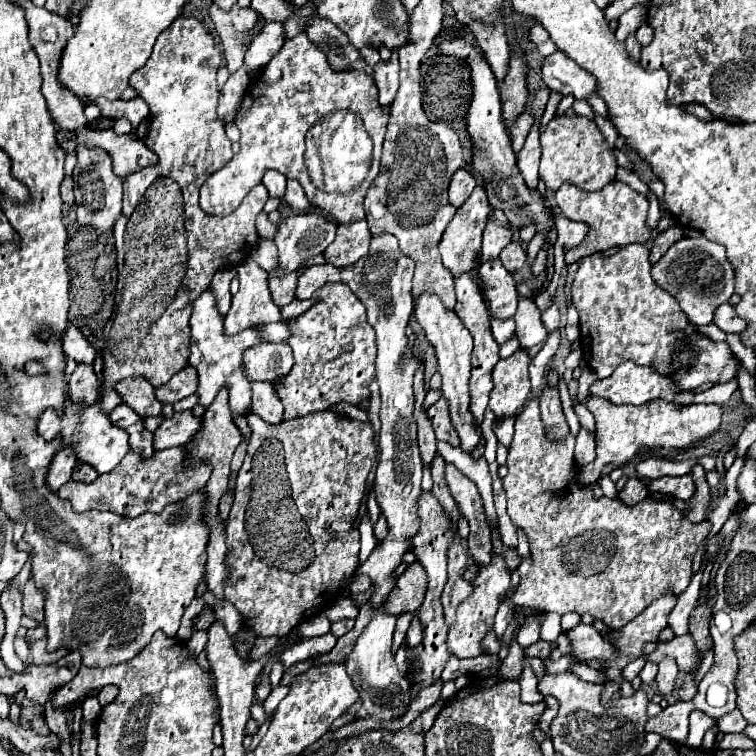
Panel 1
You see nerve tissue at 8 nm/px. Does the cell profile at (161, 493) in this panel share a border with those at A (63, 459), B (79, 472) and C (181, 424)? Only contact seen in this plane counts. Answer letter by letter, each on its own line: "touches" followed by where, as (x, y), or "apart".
A: touches (63, 484)
B: touches (86, 482)
C: touches (171, 447)

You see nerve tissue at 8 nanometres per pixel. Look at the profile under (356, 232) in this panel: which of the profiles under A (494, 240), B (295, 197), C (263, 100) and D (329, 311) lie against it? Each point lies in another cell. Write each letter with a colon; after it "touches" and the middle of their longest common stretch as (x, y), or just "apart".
A: apart
B: apart
C: touches (351, 222)
D: apart

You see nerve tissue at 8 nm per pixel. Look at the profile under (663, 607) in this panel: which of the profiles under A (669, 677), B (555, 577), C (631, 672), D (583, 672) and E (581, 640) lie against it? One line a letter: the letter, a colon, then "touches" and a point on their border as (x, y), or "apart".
A: apart
B: touches (646, 607)
C: touches (626, 664)
D: touches (604, 675)
E: touches (616, 655)

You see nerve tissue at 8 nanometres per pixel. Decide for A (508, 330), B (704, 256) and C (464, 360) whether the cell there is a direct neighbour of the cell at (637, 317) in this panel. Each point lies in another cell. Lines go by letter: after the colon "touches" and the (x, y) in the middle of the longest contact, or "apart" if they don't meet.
A: apart
B: touches (672, 296)
C: apart

